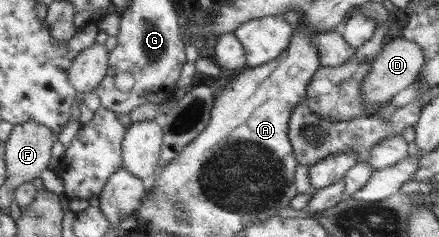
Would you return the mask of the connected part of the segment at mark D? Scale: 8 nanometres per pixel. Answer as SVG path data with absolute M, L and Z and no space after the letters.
M394 37L389 40L389 43L382 44L380 52L369 64L369 71L360 83L360 94L365 104L376 105L387 102L389 98L406 88L418 77L423 62L422 49L415 42L410 42L404 37Z

